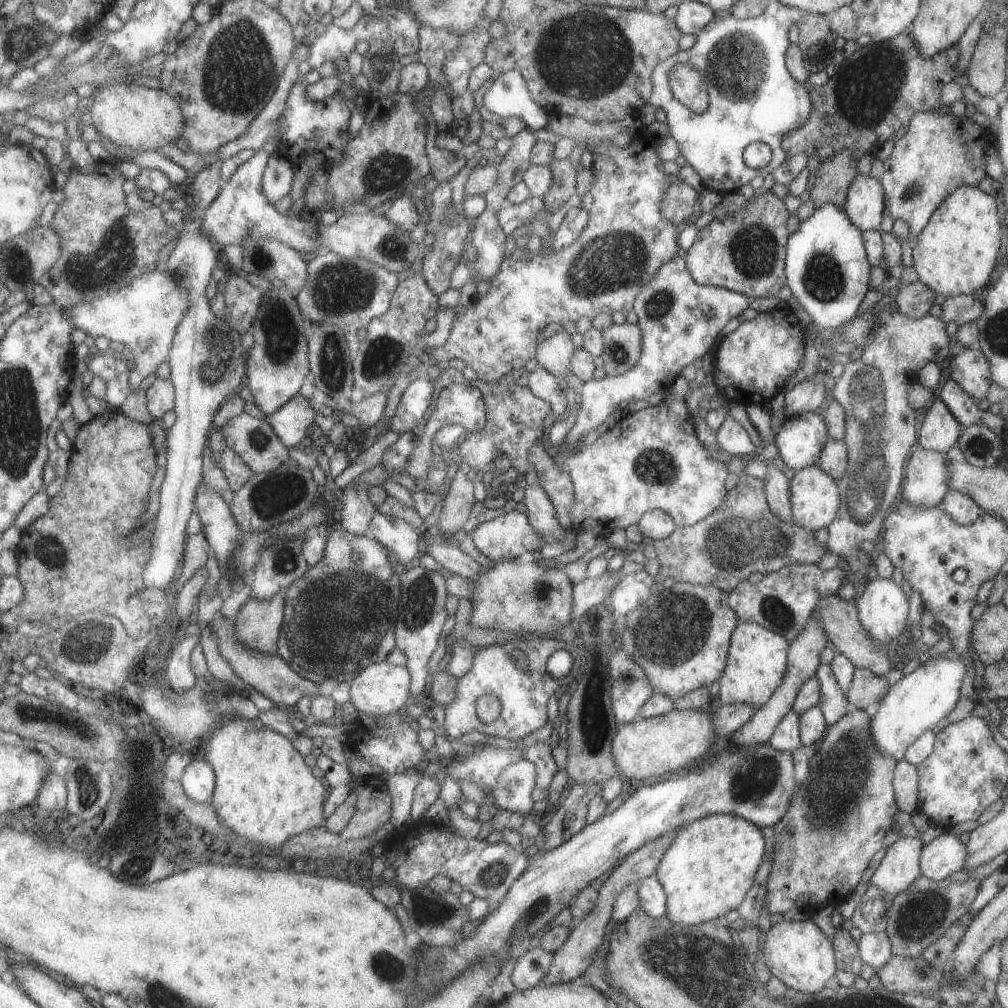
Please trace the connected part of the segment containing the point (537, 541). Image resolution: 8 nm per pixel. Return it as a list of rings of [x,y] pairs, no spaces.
[[[521,506],[477,526],[469,534],[477,550],[487,558],[519,558],[521,554],[537,552],[547,544],[545,536],[533,526],[529,514]]]

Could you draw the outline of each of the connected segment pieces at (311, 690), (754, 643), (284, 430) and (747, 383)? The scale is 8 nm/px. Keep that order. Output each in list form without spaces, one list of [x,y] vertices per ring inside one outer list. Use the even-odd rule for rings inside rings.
[[[217,612],[217,618],[211,624],[213,632],[215,632],[215,640],[217,640],[217,650],[219,656],[223,658],[223,662],[229,662],[231,670],[235,672],[237,678],[241,678],[245,684],[253,686],[257,692],[261,692],[265,698],[269,698],[275,706],[285,708],[285,710],[295,710],[295,704],[303,698],[303,696],[319,696],[319,684],[311,682],[307,678],[303,678],[301,674],[297,674],[297,670],[293,670],[293,666],[289,666],[289,662],[285,658],[281,658],[279,654],[265,654],[261,650],[253,650],[247,644],[243,644],[237,638],[237,626],[233,620],[223,618]]]
[[[739,624],[733,634],[733,646],[729,652],[729,664],[719,680],[721,692],[717,702],[721,704],[749,704],[757,710],[773,698],[787,672],[787,654],[791,644],[777,632],[767,630],[759,624]]]
[[[299,394],[297,398],[291,398],[291,402],[287,402],[281,410],[277,410],[277,414],[265,420],[273,426],[281,442],[291,448],[299,446],[301,440],[305,440],[315,430],[315,414],[317,412],[311,408],[309,400]]]
[[[775,308],[757,314],[755,318],[741,322],[731,336],[723,338],[715,348],[715,382],[719,394],[729,402],[739,402],[743,406],[767,402],[781,388],[787,376],[803,360],[803,340],[801,332],[807,326],[801,326],[791,310]]]

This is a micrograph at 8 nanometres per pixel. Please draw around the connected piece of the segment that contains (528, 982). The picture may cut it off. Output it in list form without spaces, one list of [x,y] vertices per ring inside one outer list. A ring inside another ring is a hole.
[[[535,942],[533,948],[515,964],[513,982],[517,990],[531,990],[539,986],[547,978],[553,958],[555,954],[547,952],[539,942]]]

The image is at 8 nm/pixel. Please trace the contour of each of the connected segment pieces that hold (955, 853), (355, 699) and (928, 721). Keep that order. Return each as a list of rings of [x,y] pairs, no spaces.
[[[941,834],[923,846],[919,858],[919,870],[921,876],[933,882],[941,882],[953,876],[955,872],[961,872],[965,868],[965,860],[967,860],[965,838],[955,838],[953,834]]]
[[[389,662],[373,664],[365,668],[357,678],[351,680],[351,710],[359,714],[367,714],[371,718],[387,718],[393,712],[401,712],[409,700],[409,684],[411,672],[407,666],[393,666]]]
[[[953,654],[949,658],[931,658],[887,690],[871,722],[875,746],[877,750],[881,750],[883,756],[891,756],[901,762],[905,756],[905,748],[915,738],[931,730],[939,720],[947,718],[947,714],[961,698],[959,690],[967,672],[967,664],[969,660],[963,660],[963,656],[959,654]]]

